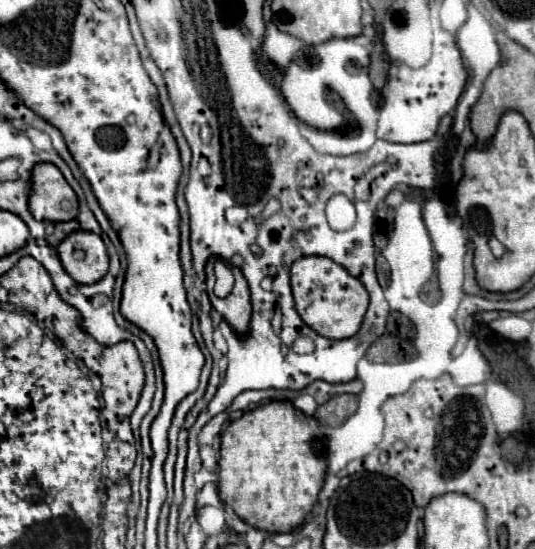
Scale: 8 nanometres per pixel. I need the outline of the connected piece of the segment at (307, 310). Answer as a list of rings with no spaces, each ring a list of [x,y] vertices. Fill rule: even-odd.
[[[301,257],[291,267],[291,289],[297,313],[319,335],[329,339],[345,339],[359,331],[369,305],[369,295],[363,283],[351,277],[341,265],[327,257]]]

